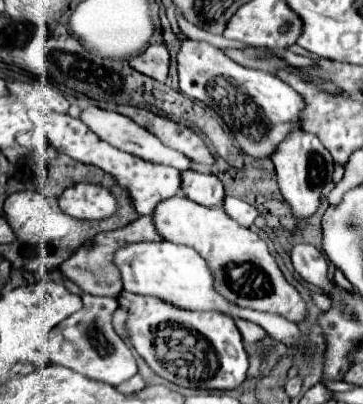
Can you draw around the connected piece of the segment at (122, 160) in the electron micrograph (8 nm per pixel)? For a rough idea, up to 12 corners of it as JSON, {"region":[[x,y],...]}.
{"region":[[50,111],[50,145],[96,165],[138,215],[180,193],[180,171],[110,147],[80,119]]}

